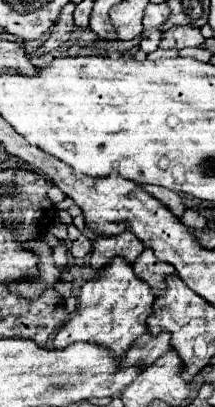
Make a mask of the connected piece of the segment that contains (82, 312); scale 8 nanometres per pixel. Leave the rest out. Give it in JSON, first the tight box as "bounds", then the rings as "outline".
{"bounds":[54,256,154,358],"outline":[[[114,256],[110,264],[106,264],[98,272],[98,276],[84,282],[78,300],[80,302],[76,314],[60,328],[54,338],[54,346],[64,348],[74,342],[96,342],[106,346],[116,358],[120,358],[122,352],[126,352],[126,348],[130,348],[130,344],[148,330],[146,318],[152,314],[154,292],[134,274],[128,260]]]}

